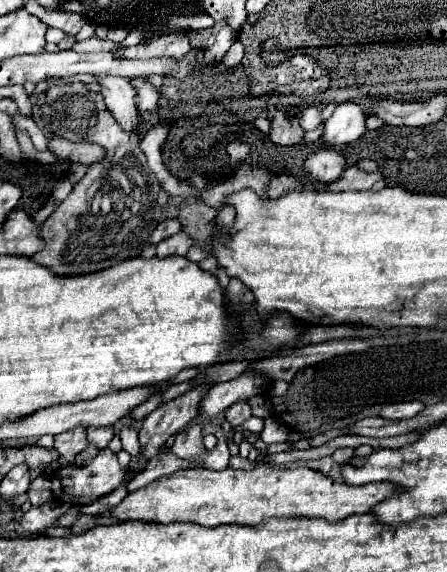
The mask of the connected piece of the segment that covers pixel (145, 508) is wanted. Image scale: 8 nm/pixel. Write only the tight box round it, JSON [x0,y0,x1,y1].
[101,465,395,527]

